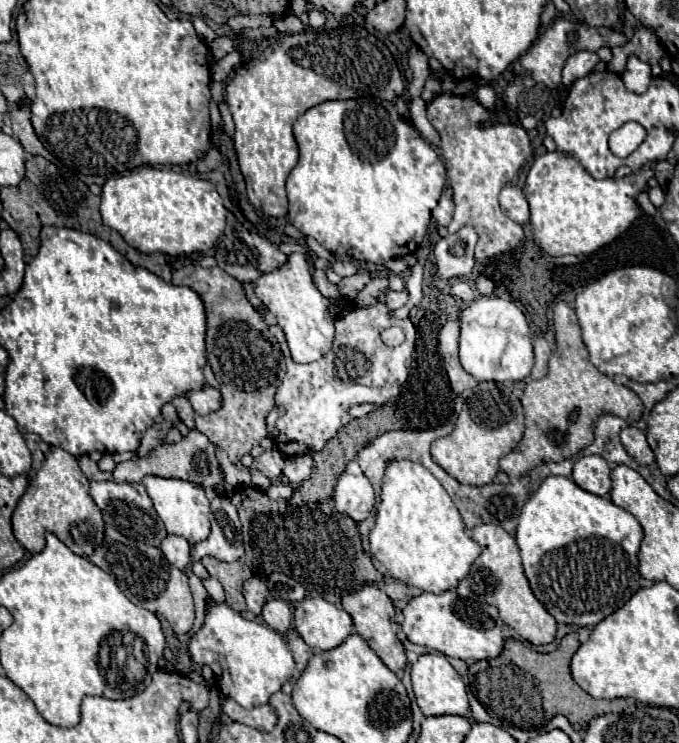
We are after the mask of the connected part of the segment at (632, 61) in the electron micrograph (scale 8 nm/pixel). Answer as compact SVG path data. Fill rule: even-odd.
M630 55L628 65L622 73L622 81L626 85L626 89L634 91L634 93L644 93L652 81L652 73L650 73L650 65L640 61L636 55Z

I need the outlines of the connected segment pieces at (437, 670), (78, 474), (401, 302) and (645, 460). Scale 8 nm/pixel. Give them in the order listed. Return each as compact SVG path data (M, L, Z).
M432 653L432 655L420 655L418 661L412 665L412 685L414 685L414 695L418 701L418 707L426 717L432 715L462 715L470 711L468 705L468 693L462 677L458 671L448 663L448 659L442 653Z
M54 447L50 455L44 459L38 475L30 481L26 493L22 495L12 515L12 527L14 527L16 539L30 553L40 553L42 537L46 531L50 531L60 541L66 541L66 545L70 545L74 553L90 559L94 549L102 543L106 527L104 527L104 519L98 505L88 493L88 487L90 487L90 481L82 473L74 455Z
M388 291L386 293L386 307L388 309L400 309L408 303L408 293L396 293L396 291Z
M626 427L622 429L620 437L622 437L624 449L630 453L630 457L634 457L634 461L638 461L638 465L654 463L654 453L646 441L646 435L640 429Z

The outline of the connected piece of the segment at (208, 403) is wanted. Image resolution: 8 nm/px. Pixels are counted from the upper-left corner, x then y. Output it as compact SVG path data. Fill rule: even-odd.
M206 387L202 391L190 391L188 399L196 411L196 415L206 415L214 413L222 407L222 395L214 387Z

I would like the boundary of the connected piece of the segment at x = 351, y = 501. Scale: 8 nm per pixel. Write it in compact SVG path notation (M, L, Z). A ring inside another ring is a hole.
M348 473L340 475L334 489L334 507L340 513L352 517L354 521L364 521L374 511L374 503L376 495L368 477L356 477Z

